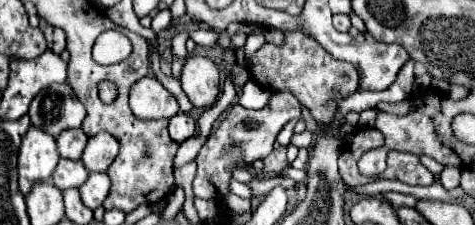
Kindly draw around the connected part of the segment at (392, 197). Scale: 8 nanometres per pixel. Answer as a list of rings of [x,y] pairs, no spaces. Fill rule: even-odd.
[[[388,192],[384,195],[385,200],[392,205],[394,209],[401,206],[415,207],[417,197],[405,195],[396,192]]]

